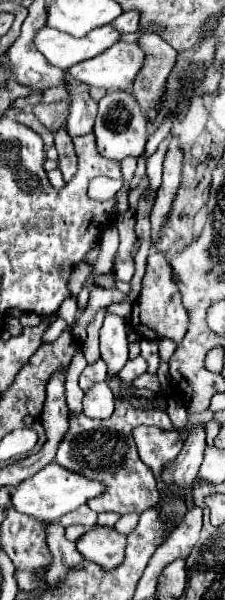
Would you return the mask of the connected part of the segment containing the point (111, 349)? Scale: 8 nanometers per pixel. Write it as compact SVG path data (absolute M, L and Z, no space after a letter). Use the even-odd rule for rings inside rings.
M105 315L105 321L99 331L101 357L107 363L107 375L115 377L121 367L127 363L127 333L125 321L119 315Z

